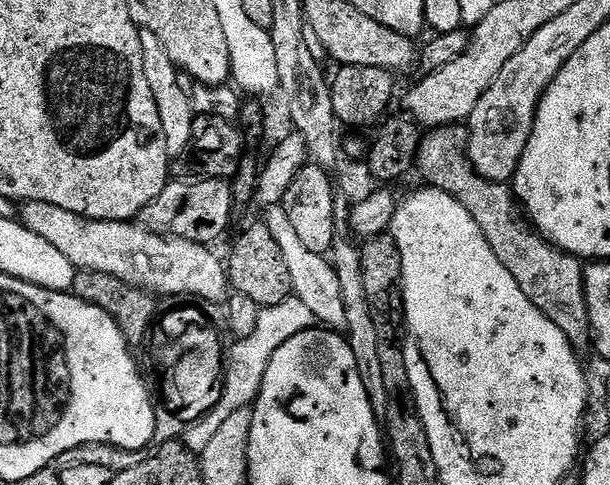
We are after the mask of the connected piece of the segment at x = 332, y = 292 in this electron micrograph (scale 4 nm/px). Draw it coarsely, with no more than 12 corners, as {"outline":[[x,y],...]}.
{"outline":[[283,206],[263,216],[293,295],[316,323],[344,333],[347,306],[332,259],[307,250]]}

